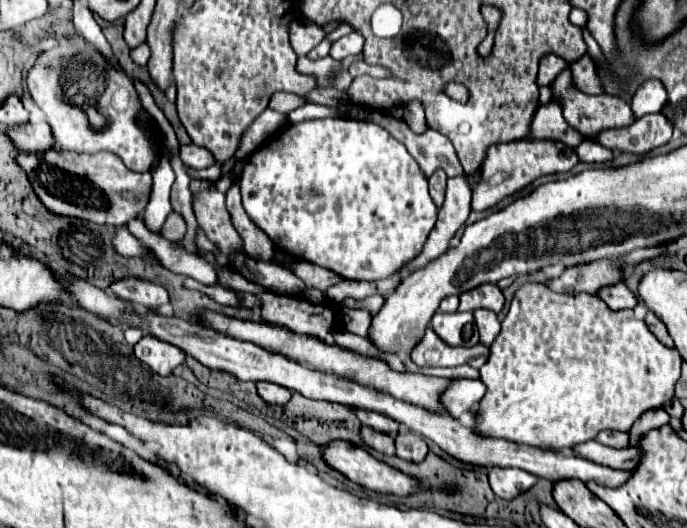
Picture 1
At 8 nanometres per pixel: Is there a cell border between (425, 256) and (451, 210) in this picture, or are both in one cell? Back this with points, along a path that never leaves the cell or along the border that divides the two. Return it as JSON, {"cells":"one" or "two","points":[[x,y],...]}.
{"cells":"one","points":[[443,234]]}

